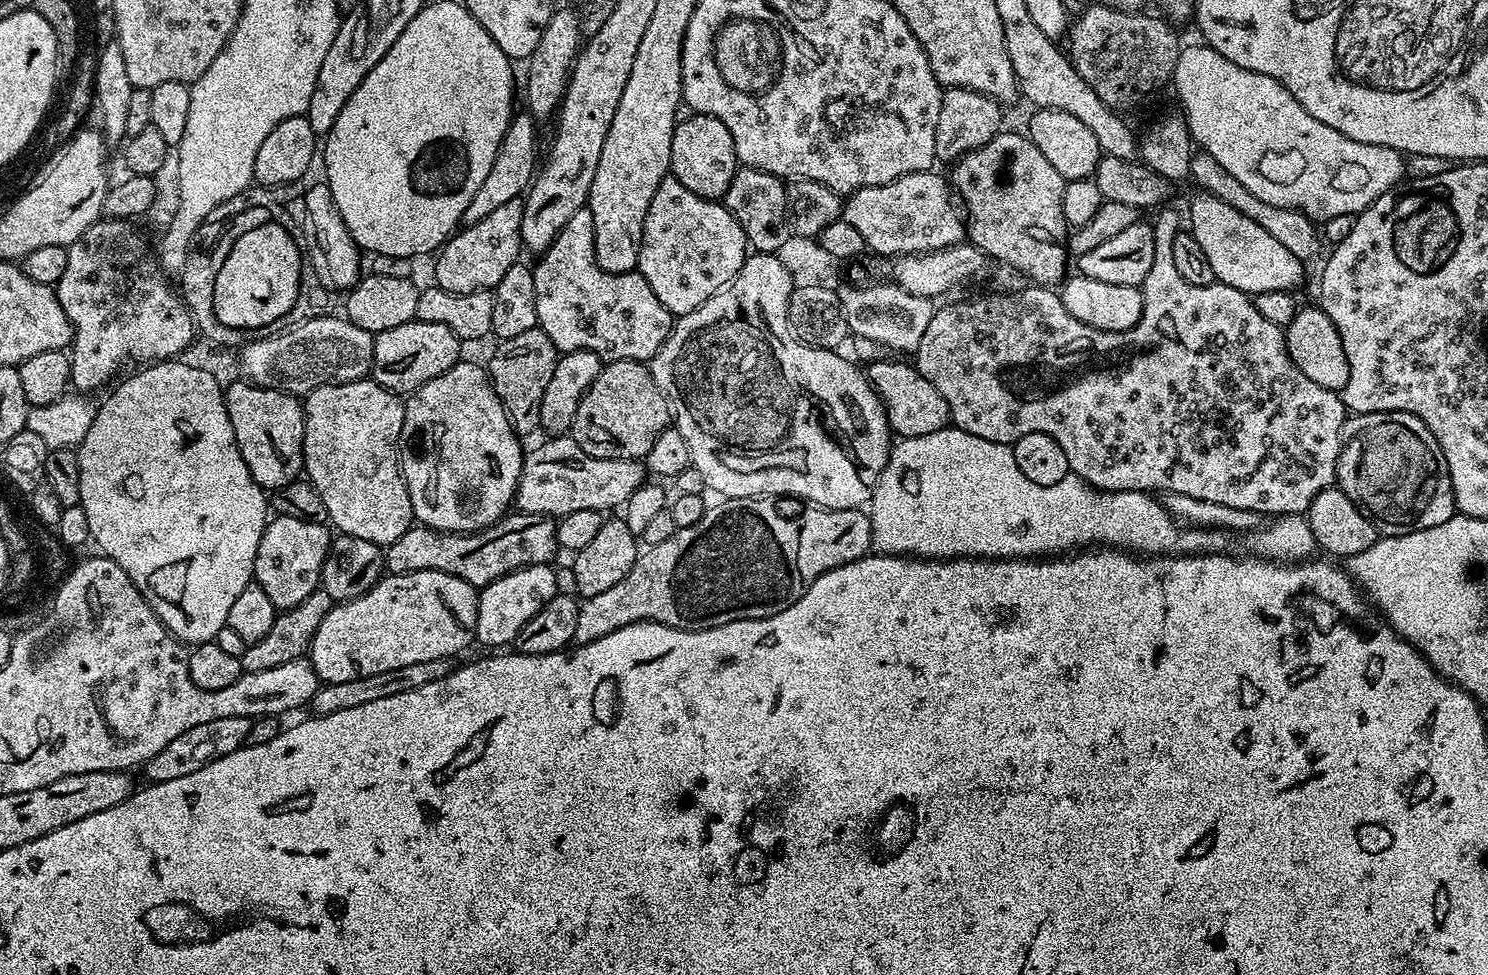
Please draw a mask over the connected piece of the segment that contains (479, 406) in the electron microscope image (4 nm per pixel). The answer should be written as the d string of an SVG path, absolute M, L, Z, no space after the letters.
M467 362L456 364L404 400L404 427L420 432L420 444L425 448L421 456L403 453L404 485L410 494L413 517L435 532L480 532L498 523L516 499L526 448L520 445L521 437L512 429L506 410L492 388L489 373L481 365L480 368Z

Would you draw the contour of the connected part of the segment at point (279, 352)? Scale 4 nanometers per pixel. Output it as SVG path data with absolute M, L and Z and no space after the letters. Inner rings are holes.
M327 314L293 323L277 336L249 339L239 349L238 368L251 383L277 388L303 398L327 384L345 384L365 379L372 371L374 336L343 315Z

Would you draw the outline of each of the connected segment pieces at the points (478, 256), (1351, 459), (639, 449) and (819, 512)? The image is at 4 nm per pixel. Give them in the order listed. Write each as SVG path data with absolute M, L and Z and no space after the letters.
M523 199L505 202L503 206L497 206L488 217L482 218L482 222L461 227L449 236L434 256L435 287L450 290L450 294L486 292L496 288L506 275L506 270L510 270L510 266L514 266L521 259L520 231L523 209Z
M1357 412L1345 419L1340 431L1340 453L1336 459L1335 487L1340 488L1342 494L1346 494L1346 498L1350 498L1350 502L1354 502L1354 506L1358 506L1358 510L1362 510L1362 514L1374 525L1377 533L1385 536L1401 536L1402 534L1410 534L1414 530L1430 530L1430 526L1442 526L1442 522L1457 515L1452 479L1450 478L1450 470L1446 466L1446 458L1434 438L1434 434L1430 434L1426 422L1422 422L1409 412Z
M614 360L605 363L598 378L586 389L584 397L578 402L570 435L578 446L582 446L582 450L586 450L586 454L594 458L643 461L650 446L654 446L654 438L658 438L658 434L662 434L662 430L669 427L669 424L668 398L658 382L654 382L651 367L643 360Z
M759 496L724 498L719 502L721 504L716 504L713 508L712 505L705 507L702 518L698 518L698 522L694 522L694 526L678 528L674 535L666 538L666 542L658 542L658 546L654 546L653 548L645 547L637 555L634 566L630 566L630 574L626 574L626 578L622 578L622 582L610 586L610 590L605 590L603 594L594 594L593 596L587 597L581 603L580 609L578 610L578 626L574 630L575 643L577 645L589 644L598 638L602 638L606 634L610 634L614 630L618 630L622 626L637 624L643 620L649 620L655 624L665 624L671 628L681 628L682 630L706 630L714 626L726 626L726 622L770 618L774 614L778 614L782 610L794 606L794 602L798 602L798 598L802 598L802 594L806 594L808 587L822 574L826 574L838 566L846 566L850 562L862 559L862 557L869 555L870 549L872 548L872 518L867 511L859 508L838 510L837 508L808 506L805 507L805 512L800 512L797 516L783 516L772 505L775 503L771 499L761 498Z

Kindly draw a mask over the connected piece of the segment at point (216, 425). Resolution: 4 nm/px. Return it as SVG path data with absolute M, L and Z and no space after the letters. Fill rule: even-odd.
M179 359L161 360L141 367L141 372L128 376L104 401L99 401L96 417L86 434L86 438L78 446L78 457L81 476L80 506L86 512L89 523L89 534L96 542L101 553L107 554L126 574L130 574L130 582L138 586L138 590L146 598L146 602L154 610L154 614L177 640L188 646L206 644L217 639L221 631L225 631L230 614L230 606L248 584L253 583L254 558L258 554L258 542L262 542L264 526L270 519L270 500L265 489L250 474L246 462L236 445L234 426L228 417L228 408L224 404L225 389L221 381L195 363L179 364Z

